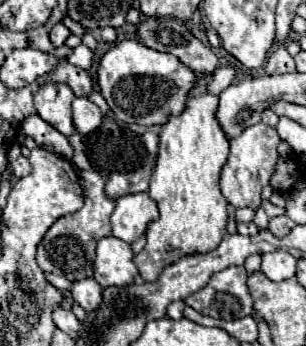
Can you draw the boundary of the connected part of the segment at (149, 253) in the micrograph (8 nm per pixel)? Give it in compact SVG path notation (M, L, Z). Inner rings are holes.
M209 74L197 76L197 82L193 84L193 90L189 90L189 98L185 104L185 110L179 116L169 116L163 124L163 130L159 134L159 150L157 160L153 166L153 176L149 184L149 196L159 208L159 218L149 222L149 228L145 232L147 244L145 248L135 254L133 262L141 274L143 280L155 282L161 270L175 262L181 256L197 254L197 252L209 252L213 250L225 236L225 224L227 224L227 202L219 190L219 174L229 154L229 140L225 138L225 132L221 130L221 124L217 122L217 102L219 96L209 94Z

